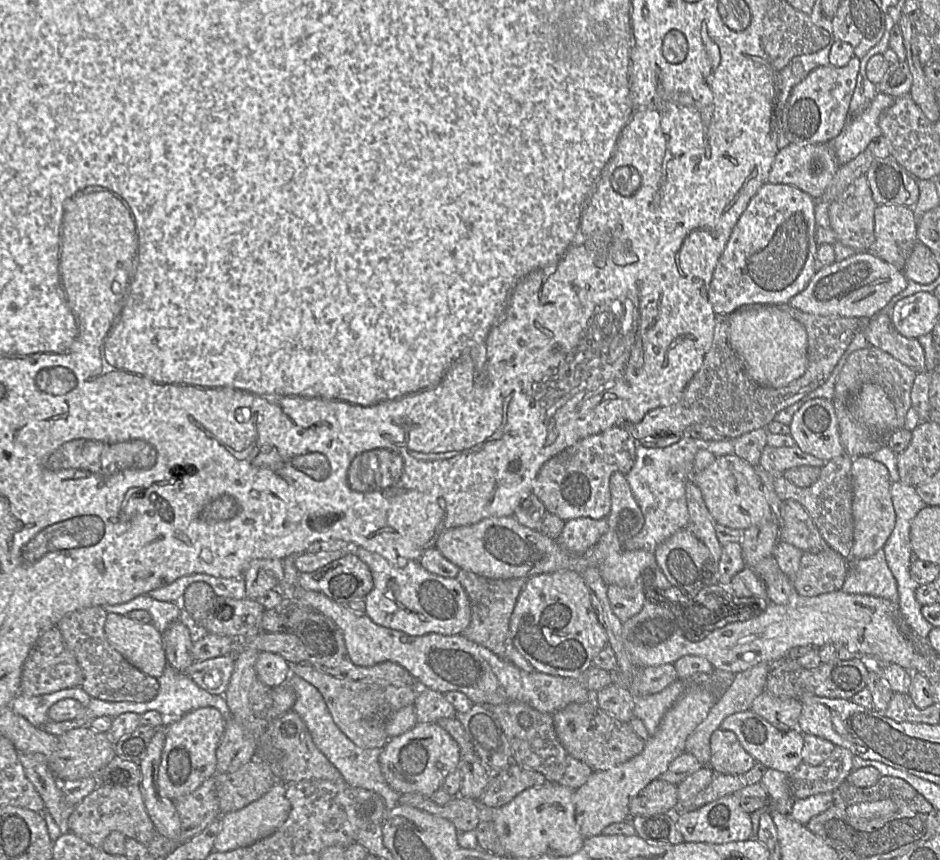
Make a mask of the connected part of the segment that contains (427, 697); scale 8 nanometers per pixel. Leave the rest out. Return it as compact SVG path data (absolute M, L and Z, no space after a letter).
M421 687L414 703L418 724L436 723L443 718L456 718L457 711L444 694Z

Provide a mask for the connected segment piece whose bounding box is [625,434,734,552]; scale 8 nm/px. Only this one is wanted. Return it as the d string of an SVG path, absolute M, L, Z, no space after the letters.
M684 434L679 442L664 448L648 448L637 443L635 463L626 478L643 514L644 525L637 535L625 543L625 550L654 552L661 543L687 526L686 483L691 477L693 480L695 454L702 449L716 457L734 454L732 439L727 438L722 441L704 441Z

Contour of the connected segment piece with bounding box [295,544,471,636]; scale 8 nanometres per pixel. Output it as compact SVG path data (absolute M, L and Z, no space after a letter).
M350 544L339 551L299 554L295 559L295 567L300 573L314 572L347 554L358 556L370 568L374 586L365 598L365 614L374 623L410 636L462 635L469 626L470 601L462 585L456 578L445 578L428 572L420 565L419 560L385 558Z

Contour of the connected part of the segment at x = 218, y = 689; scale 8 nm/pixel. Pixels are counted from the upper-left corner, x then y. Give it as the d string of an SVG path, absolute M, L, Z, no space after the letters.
M227 654L203 661L192 661L187 675L211 694L223 694L234 669L234 655Z

